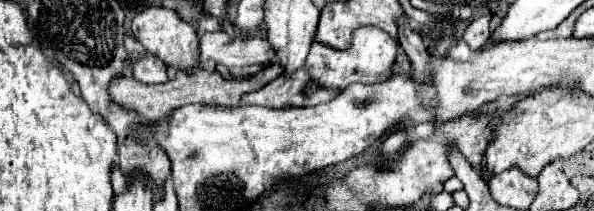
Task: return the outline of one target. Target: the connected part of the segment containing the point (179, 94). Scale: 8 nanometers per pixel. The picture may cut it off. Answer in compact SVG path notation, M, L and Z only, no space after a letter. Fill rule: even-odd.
M270 64L266 68L262 68L260 72L256 72L254 76L250 78L242 78L242 80L236 80L236 78L222 78L222 74L218 72L210 72L208 70L198 70L196 72L178 72L174 80L168 80L164 84L154 84L154 86L146 86L146 84L140 84L136 82L134 78L114 78L114 82L110 82L110 98L112 102L116 102L118 106L126 108L126 110L132 110L136 114L140 114L142 118L166 118L170 114L170 110L174 108L180 108L184 104L218 104L218 106L240 106L240 96L244 92L252 92L252 90L258 90L262 86L266 86L270 80L278 78L282 74L282 66L280 64ZM228 88L232 88L232 94L228 94Z

